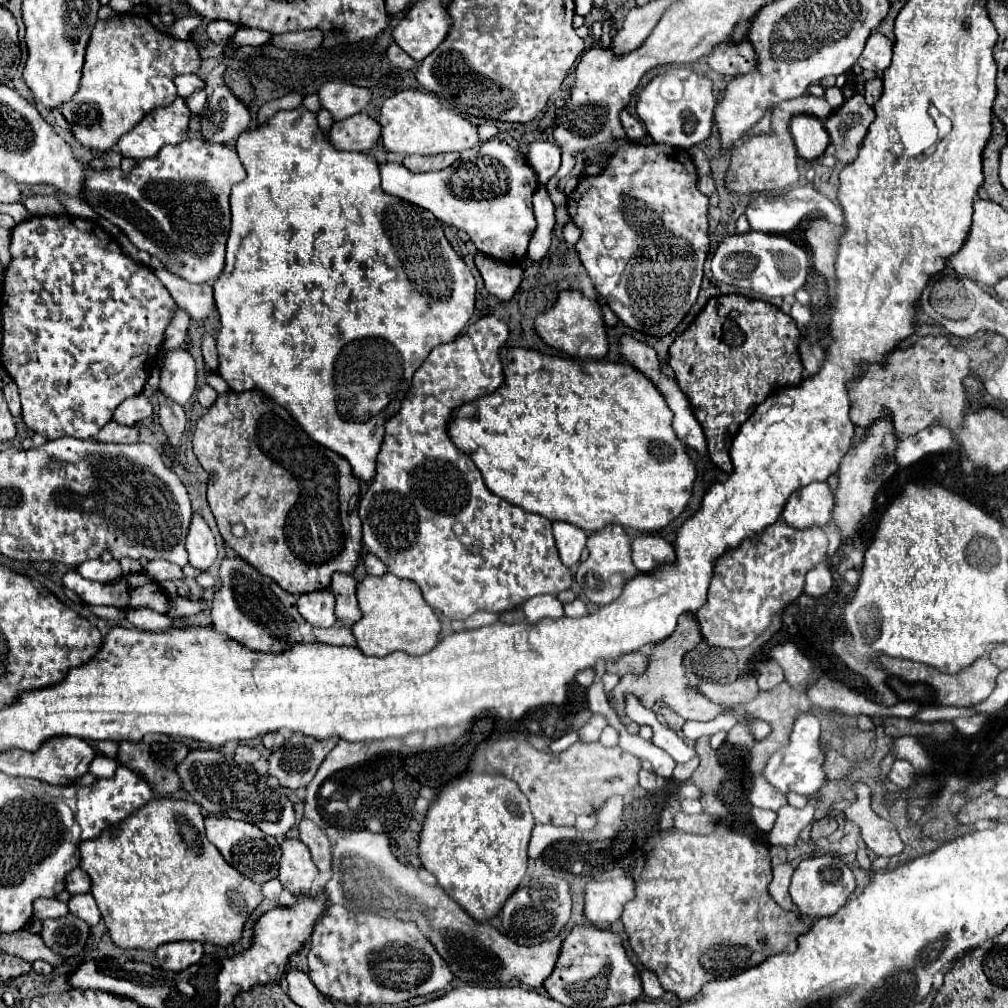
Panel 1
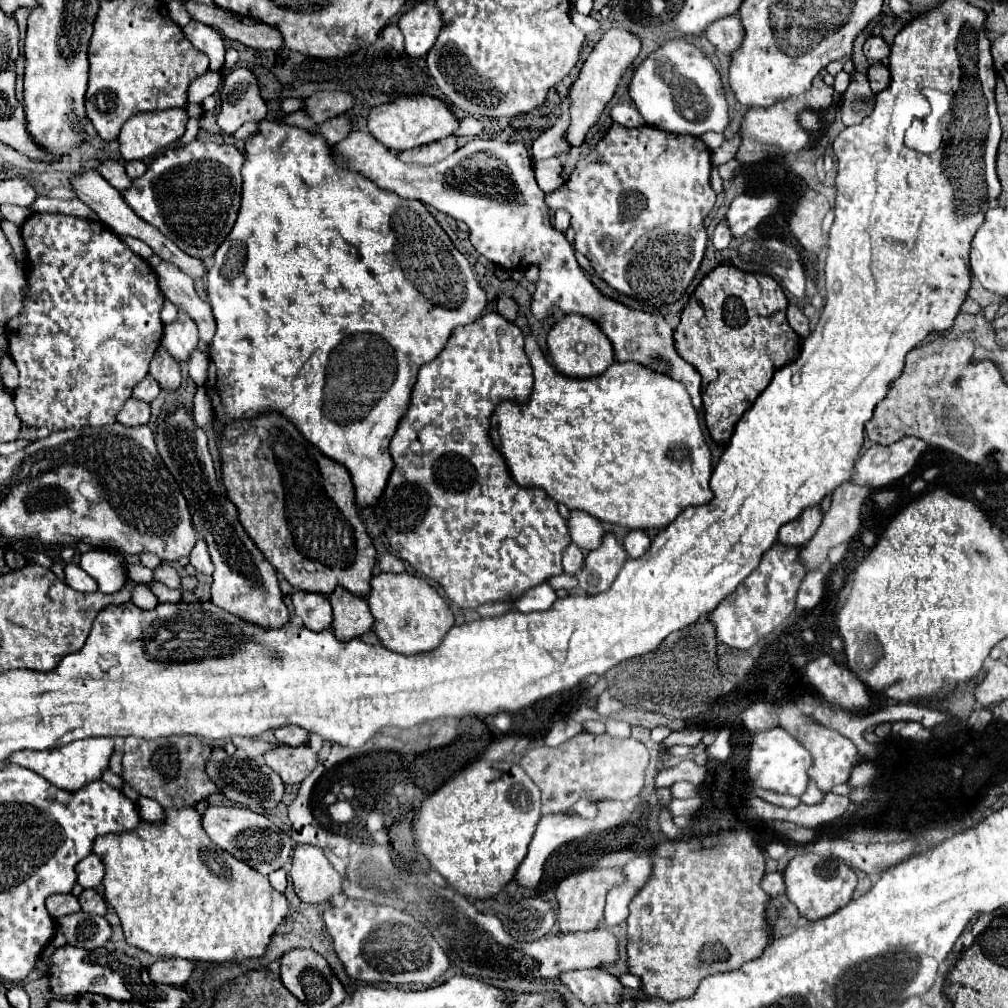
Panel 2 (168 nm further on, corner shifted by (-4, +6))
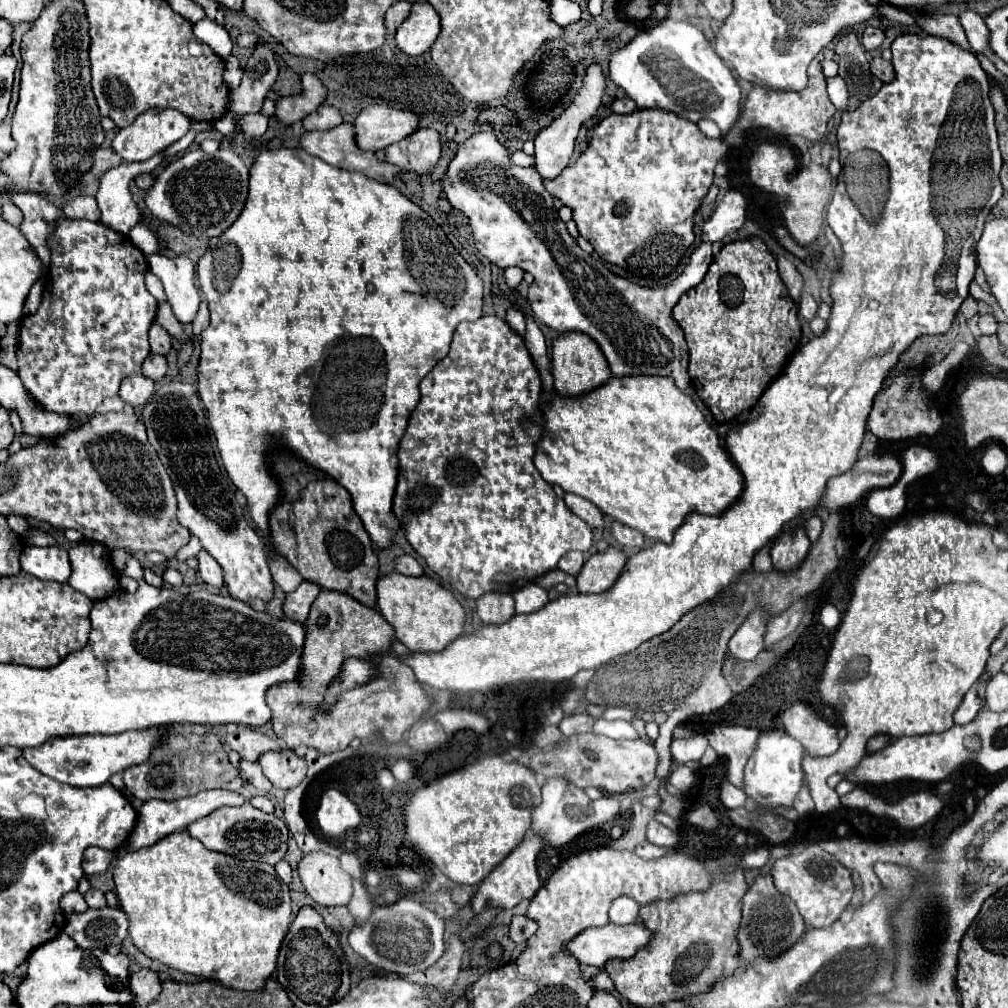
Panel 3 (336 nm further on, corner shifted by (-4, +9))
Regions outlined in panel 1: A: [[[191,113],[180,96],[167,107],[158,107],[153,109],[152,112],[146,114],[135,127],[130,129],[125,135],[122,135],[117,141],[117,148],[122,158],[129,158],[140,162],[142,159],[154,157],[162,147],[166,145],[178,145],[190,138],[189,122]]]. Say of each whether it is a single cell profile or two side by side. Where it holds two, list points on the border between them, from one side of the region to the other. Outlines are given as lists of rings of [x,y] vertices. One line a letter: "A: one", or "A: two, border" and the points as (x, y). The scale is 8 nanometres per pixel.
A: one

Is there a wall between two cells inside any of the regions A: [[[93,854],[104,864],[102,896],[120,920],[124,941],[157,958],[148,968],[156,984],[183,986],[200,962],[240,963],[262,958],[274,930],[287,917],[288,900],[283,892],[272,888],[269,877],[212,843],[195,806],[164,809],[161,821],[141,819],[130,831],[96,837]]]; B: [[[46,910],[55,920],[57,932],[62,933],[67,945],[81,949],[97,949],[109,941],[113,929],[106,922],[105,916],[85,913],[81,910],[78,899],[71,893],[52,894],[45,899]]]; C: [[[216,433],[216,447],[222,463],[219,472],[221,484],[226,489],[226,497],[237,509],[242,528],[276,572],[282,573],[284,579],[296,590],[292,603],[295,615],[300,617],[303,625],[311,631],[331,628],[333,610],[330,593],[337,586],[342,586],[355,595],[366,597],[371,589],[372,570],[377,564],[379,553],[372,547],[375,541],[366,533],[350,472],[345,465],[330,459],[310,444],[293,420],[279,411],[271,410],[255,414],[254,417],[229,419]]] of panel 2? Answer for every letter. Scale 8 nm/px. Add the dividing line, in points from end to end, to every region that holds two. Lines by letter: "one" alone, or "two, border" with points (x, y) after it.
A: two, border (157, 958), (160, 956), (179, 956), (181, 958), (195, 959), (199, 962)
B: two, border (81, 910), (70, 914), (63, 914), (54, 919)
C: two, border (296, 591), (302, 589), (324, 592), (329, 595)

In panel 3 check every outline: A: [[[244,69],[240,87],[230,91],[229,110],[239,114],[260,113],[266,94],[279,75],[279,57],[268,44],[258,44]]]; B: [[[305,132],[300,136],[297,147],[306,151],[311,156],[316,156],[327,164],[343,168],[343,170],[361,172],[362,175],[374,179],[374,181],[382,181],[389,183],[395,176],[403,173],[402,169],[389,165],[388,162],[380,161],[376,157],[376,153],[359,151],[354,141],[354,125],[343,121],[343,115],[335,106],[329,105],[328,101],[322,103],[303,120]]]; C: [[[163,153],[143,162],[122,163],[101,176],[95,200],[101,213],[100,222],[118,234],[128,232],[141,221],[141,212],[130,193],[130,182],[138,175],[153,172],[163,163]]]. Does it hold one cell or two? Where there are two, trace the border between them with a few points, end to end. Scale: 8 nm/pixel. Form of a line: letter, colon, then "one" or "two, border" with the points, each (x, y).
A: one
B: two, border (342, 120), (339, 124), (329, 129), (305, 131)
C: one

